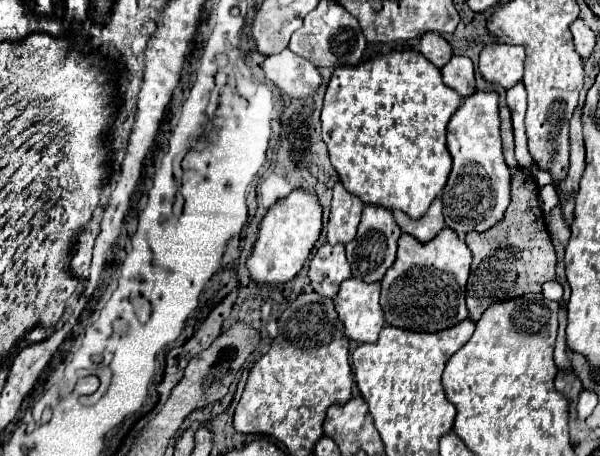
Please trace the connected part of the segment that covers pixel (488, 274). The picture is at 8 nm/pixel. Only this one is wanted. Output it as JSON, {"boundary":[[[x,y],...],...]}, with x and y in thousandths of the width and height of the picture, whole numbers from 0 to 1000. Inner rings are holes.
{"boundary":[[[852,368],[852,447],[832,491],[815,509],[778,509],[778,539],[788,557],[778,618],[782,697],[795,706],[808,675],[828,658],[848,658],[878,640],[902,640],[912,614],[925,614],[925,544],[912,509],[908,469],[898,456],[898,408],[872,368]]]}

